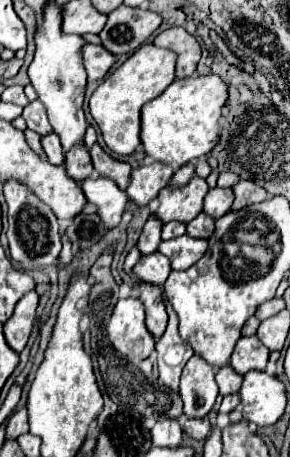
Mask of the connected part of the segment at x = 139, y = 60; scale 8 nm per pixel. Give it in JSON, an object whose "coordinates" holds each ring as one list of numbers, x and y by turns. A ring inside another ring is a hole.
{"coordinates":[[142,45,128,57,112,75,108,75,90,97,90,113,100,127,104,143,118,155,132,155,140,145,140,109,144,103,156,99,174,81,176,53,156,45]]}

